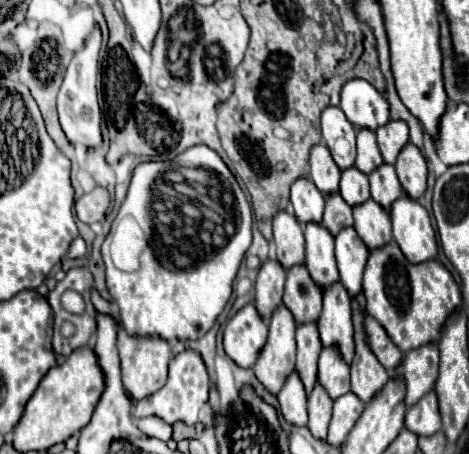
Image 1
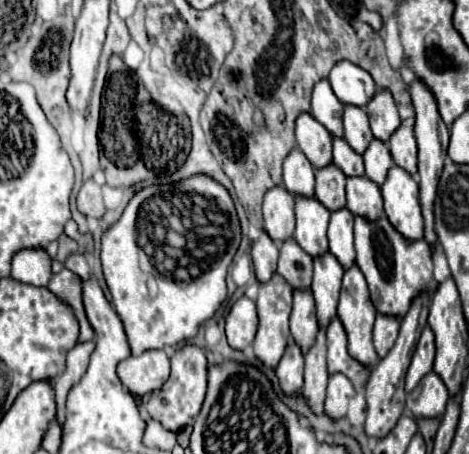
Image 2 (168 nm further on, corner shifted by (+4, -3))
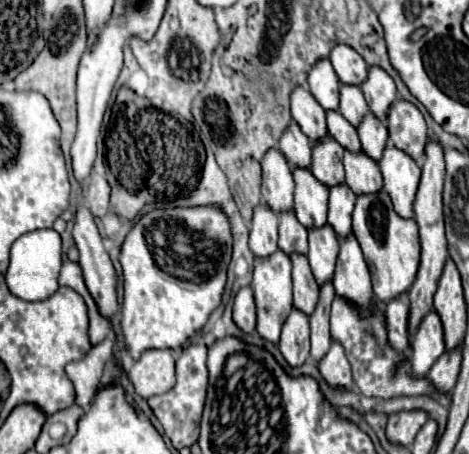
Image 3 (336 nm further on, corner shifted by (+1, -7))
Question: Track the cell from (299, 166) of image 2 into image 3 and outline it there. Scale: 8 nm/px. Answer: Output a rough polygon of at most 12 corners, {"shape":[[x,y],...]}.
{"shape":[[292,123],[278,149],[292,167],[312,167],[312,145]]}

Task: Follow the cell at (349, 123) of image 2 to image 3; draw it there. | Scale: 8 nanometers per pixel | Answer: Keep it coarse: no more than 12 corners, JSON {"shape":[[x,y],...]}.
{"shape":[[340,87],[340,113],[358,127],[368,113],[360,87]]}

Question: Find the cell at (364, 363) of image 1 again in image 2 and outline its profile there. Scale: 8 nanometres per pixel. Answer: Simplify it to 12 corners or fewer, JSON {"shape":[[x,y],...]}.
{"shape":[[359,267],[345,269],[337,315],[349,353],[369,369],[379,361],[375,307]]}

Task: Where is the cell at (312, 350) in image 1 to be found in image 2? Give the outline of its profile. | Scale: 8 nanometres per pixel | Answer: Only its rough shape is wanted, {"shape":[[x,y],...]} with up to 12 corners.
{"shape":[[309,289],[293,291],[291,337],[307,353],[319,323]]}

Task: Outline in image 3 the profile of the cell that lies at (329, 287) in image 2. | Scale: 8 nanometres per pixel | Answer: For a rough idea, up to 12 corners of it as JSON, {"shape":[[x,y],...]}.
{"shape":[[330,225],[308,231],[320,287],[334,279],[340,241]]}

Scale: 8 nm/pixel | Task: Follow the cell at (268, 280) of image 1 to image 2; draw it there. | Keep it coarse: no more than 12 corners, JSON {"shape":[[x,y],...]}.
{"shape":[[267,231],[251,245],[259,281],[275,273],[279,247]]}

